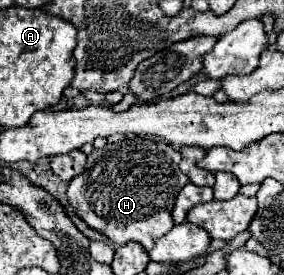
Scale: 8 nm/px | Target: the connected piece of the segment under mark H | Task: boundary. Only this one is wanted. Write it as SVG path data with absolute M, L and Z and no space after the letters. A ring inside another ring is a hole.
M129 135L119 143L107 143L103 149L93 149L87 155L85 171L71 179L67 199L89 227L107 235L113 243L125 245L137 241L149 251L175 225L171 217L175 197L189 183L179 171L179 161L181 153L169 143Z

